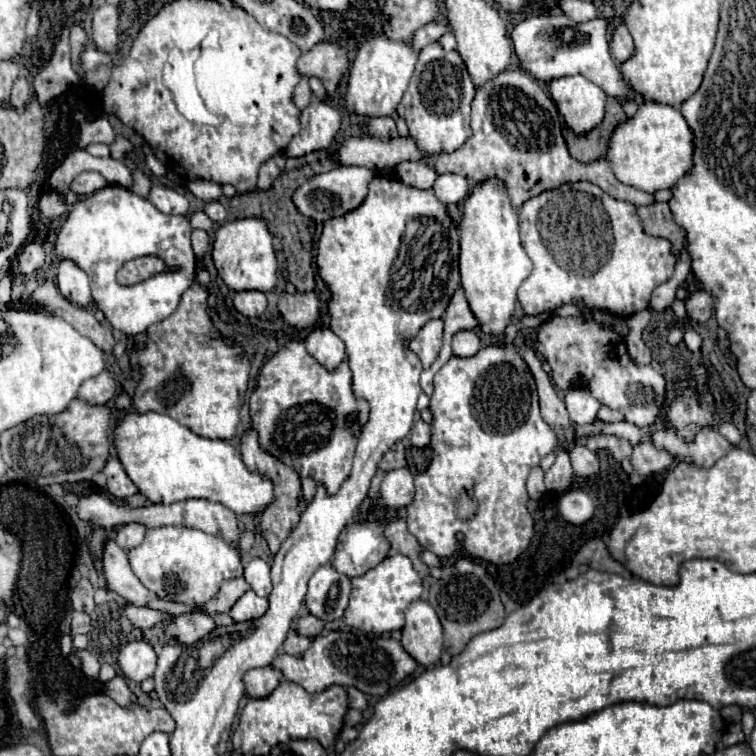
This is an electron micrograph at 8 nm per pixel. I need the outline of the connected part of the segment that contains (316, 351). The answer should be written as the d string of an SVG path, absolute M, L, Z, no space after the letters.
M314 328L306 336L304 346L306 346L308 354L312 358L316 358L330 372L334 372L346 358L344 342L330 328Z

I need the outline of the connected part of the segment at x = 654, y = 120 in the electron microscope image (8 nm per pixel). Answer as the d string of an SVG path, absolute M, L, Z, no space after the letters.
M642 102L636 116L618 126L610 138L606 160L610 162L616 178L622 184L634 186L642 192L656 192L672 188L676 180L686 176L692 168L694 140L692 128L684 120L682 112L658 102Z

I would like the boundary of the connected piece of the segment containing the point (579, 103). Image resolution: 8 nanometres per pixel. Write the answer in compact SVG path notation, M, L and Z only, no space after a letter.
M564 76L548 84L558 112L572 132L592 132L604 118L606 94L584 76Z

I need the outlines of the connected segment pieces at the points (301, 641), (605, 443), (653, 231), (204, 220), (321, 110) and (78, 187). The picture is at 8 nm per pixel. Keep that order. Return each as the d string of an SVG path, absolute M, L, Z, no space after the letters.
M290 628L288 636L286 636L286 640L284 640L284 650L286 650L288 654L298 656L298 654L302 654L308 646L310 646L310 638L308 638L308 636L300 636L300 632L296 632L296 628Z
M598 434L598 436L590 436L586 446L590 450L606 450L616 462L622 462L626 458L632 456L632 450L634 446L624 440L624 438L618 438L618 436L612 436L612 434Z
M656 202L652 206L638 208L638 214L640 214L640 220L644 224L646 234L670 240L672 254L676 258L680 258L680 252L686 248L686 232L682 226L678 226L674 222L670 206L666 202Z
M194 212L190 216L190 228L192 230L210 230L212 226L214 226L214 222L204 212Z
M312 100L302 110L302 128L286 148L288 158L300 158L310 152L328 150L340 130L342 116L326 102Z
M82 172L80 176L76 176L70 184L70 188L78 194L78 196L90 196L100 188L106 188L108 180L100 174L100 172Z

